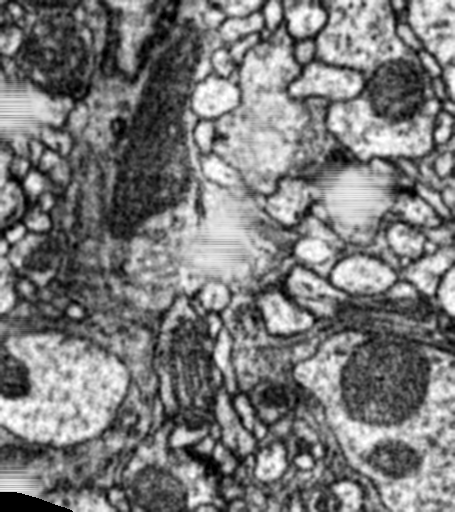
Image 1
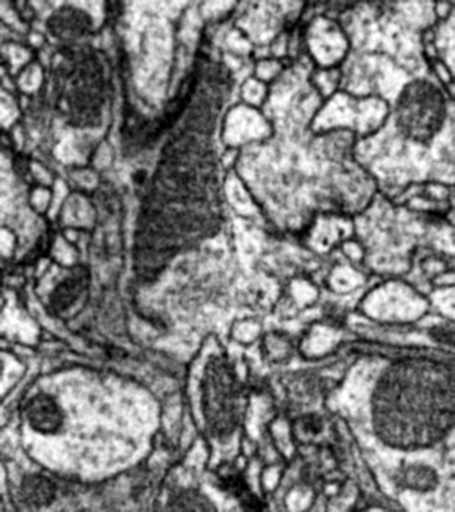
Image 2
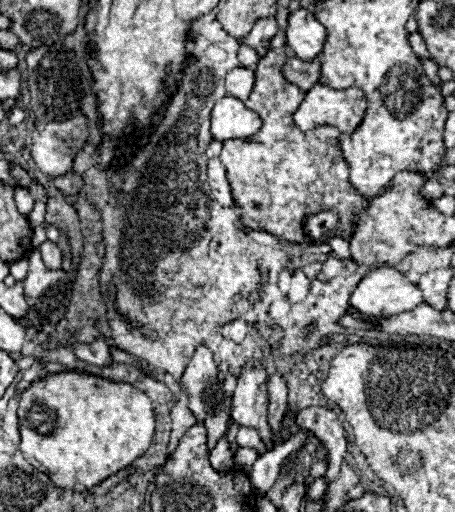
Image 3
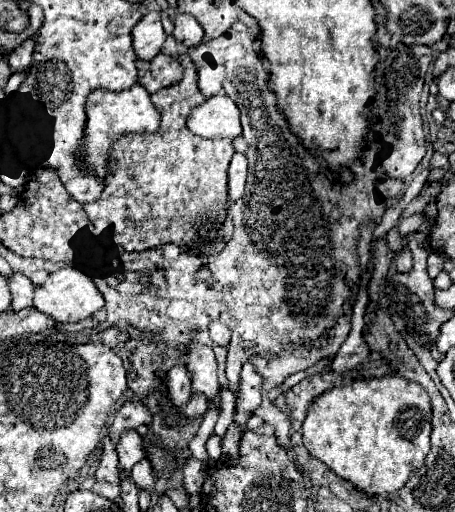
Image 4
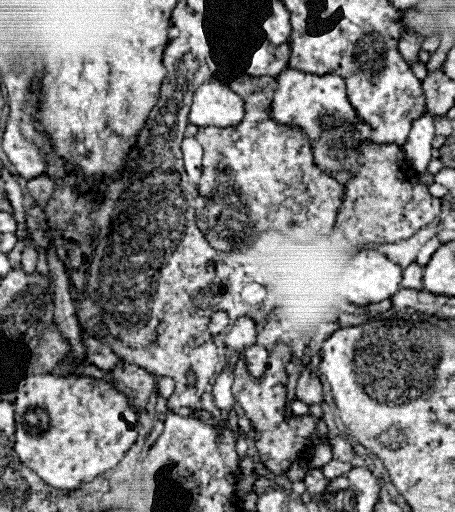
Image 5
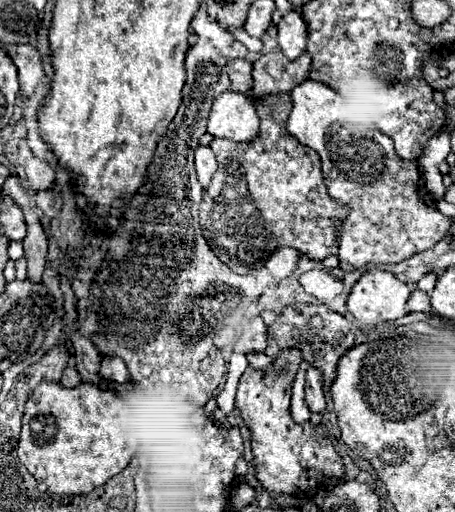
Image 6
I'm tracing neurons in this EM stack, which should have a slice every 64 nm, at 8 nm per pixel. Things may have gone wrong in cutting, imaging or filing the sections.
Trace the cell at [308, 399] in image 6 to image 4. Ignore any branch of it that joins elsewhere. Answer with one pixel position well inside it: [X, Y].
[130, 415]

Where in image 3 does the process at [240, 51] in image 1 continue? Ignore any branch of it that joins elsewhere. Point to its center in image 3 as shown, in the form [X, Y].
[248, 58]

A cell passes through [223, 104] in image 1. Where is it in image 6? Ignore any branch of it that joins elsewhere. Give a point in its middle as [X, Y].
[234, 118]

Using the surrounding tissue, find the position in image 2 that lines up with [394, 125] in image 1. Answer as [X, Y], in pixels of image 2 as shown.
[420, 151]

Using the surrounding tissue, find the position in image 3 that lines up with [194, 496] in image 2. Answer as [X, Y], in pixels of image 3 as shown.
[190, 492]

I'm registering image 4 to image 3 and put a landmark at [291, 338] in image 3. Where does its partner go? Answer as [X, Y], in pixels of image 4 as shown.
[163, 338]

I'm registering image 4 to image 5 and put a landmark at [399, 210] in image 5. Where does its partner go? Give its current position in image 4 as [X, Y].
[33, 231]

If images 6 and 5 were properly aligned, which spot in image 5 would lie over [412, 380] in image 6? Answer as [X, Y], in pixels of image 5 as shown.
[407, 361]

